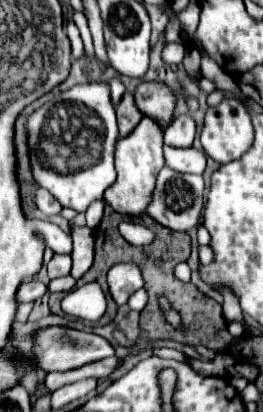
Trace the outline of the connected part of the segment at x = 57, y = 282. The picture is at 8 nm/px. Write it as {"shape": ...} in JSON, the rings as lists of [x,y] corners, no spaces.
{"shape":[[[66,275],[66,277],[52,279],[50,285],[48,285],[48,289],[50,289],[50,291],[70,291],[74,285],[76,285],[76,281],[74,281],[70,275]]]}

